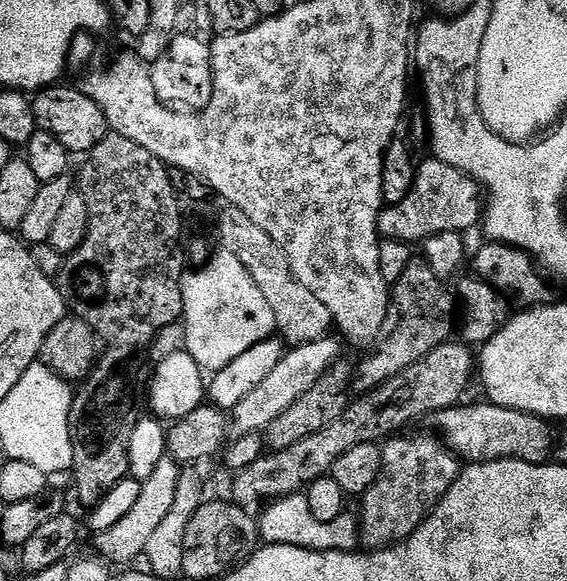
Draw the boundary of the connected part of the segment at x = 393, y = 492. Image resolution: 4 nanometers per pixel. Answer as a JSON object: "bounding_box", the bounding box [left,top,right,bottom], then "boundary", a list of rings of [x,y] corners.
{"bounding_box":[359,433,463,548],"boundary":[[[432,433],[408,434],[390,437],[380,447],[381,471],[360,499],[359,542],[361,546],[365,545],[362,547],[388,548],[411,536],[411,532],[415,532],[415,528],[419,528],[419,524],[423,524],[426,516],[436,508],[439,500],[443,500],[463,469],[457,455],[440,437]]]}

